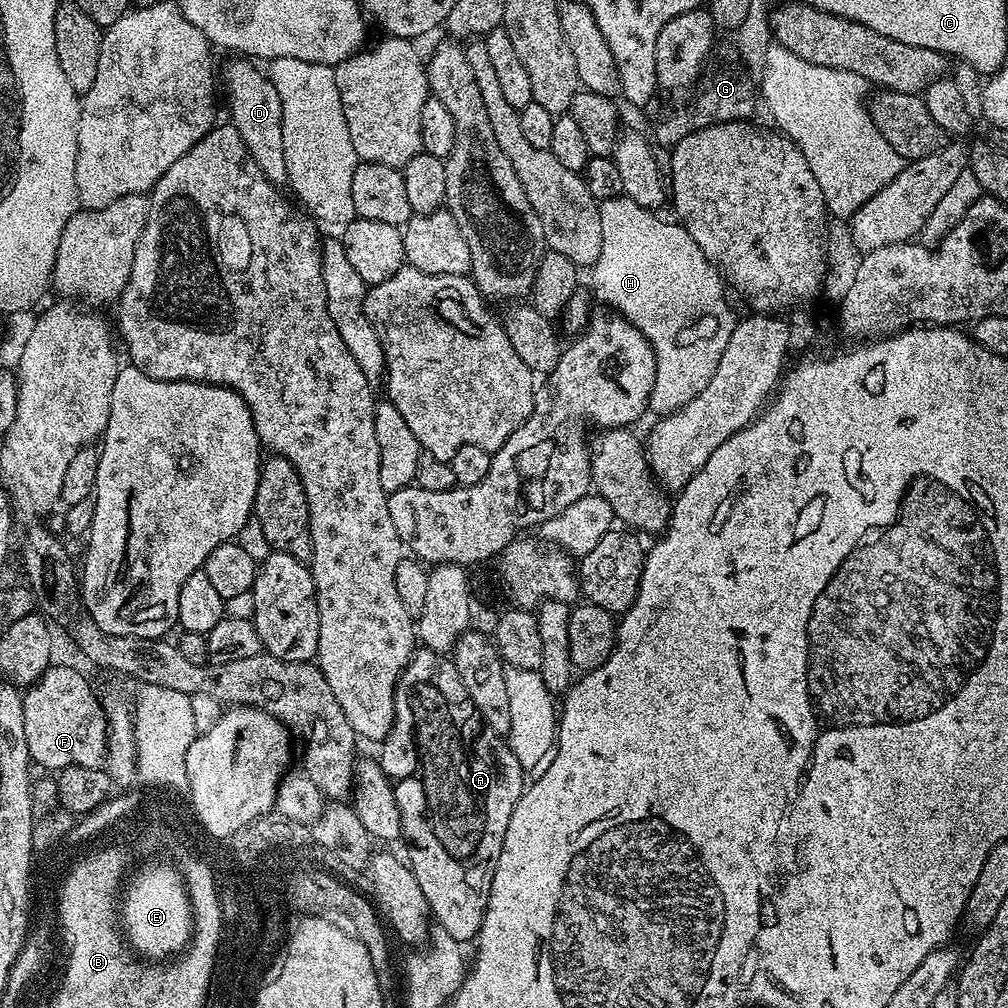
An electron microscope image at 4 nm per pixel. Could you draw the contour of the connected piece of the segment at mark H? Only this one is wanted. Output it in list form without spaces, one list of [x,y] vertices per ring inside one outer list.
[[[623,194],[601,200],[599,206],[602,254],[598,254],[590,269],[592,284],[604,303],[601,305],[611,306],[619,315],[625,316],[652,344],[656,355],[656,377],[648,407],[653,413],[658,412],[656,414],[672,413],[690,402],[710,382],[730,339],[734,317],[724,297],[726,285],[683,224],[671,219],[663,220],[653,209],[638,206],[638,202]]]

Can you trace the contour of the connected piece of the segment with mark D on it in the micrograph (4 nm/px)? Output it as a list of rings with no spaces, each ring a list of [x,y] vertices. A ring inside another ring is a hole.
[[[232,58],[224,68],[222,88],[228,91],[228,112],[230,122],[242,134],[242,142],[246,142],[246,150],[250,150],[250,158],[273,182],[284,182],[288,179],[286,170],[286,146],[282,146],[282,98],[278,98],[278,90],[274,90],[274,82],[268,77],[263,67],[257,66],[248,58]]]

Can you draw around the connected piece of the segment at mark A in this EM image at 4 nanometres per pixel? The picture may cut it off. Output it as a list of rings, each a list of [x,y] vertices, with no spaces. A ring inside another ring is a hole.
[[[421,647],[413,652],[396,683],[393,708],[392,729],[388,731],[387,738],[379,745],[378,759],[382,770],[392,782],[394,798],[398,802],[402,836],[405,841],[408,839],[406,860],[412,869],[414,878],[418,878],[418,886],[422,886],[422,894],[428,903],[428,910],[435,927],[446,930],[446,934],[450,934],[450,938],[454,938],[461,946],[464,946],[467,945],[467,940],[468,943],[475,941],[476,935],[480,933],[482,918],[486,914],[486,906],[488,905],[492,875],[496,869],[498,858],[502,854],[502,842],[506,838],[506,826],[510,826],[510,814],[514,814],[514,806],[526,787],[526,779],[524,780],[526,770],[518,762],[518,758],[514,758],[505,737],[498,736],[481,720],[480,715],[476,712],[474,702],[470,702],[470,694],[466,690],[466,686],[462,686],[462,678],[458,678],[458,670],[454,666],[454,662],[445,653],[432,652],[426,647]]]

